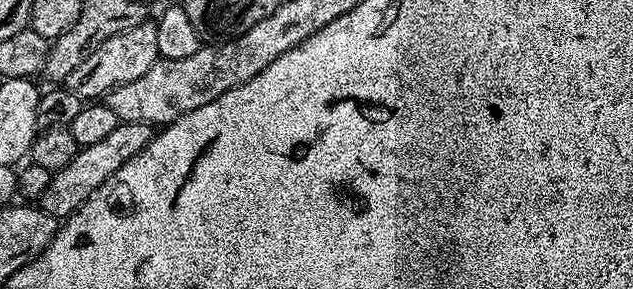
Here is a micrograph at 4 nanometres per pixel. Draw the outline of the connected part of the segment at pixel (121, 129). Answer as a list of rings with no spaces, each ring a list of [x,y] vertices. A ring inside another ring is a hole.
[[[121,121],[114,127],[114,131],[110,131],[110,135],[106,135],[106,139],[83,146],[74,155],[74,159],[66,163],[66,167],[53,172],[50,187],[46,187],[46,191],[38,198],[39,208],[52,217],[66,219],[74,210],[82,207],[82,203],[86,203],[86,199],[90,199],[90,195],[94,195],[94,191],[98,191],[98,187],[102,187],[106,179],[110,179],[110,175],[114,175],[114,171],[122,167],[122,163],[147,147],[153,136],[153,126],[145,121]]]

